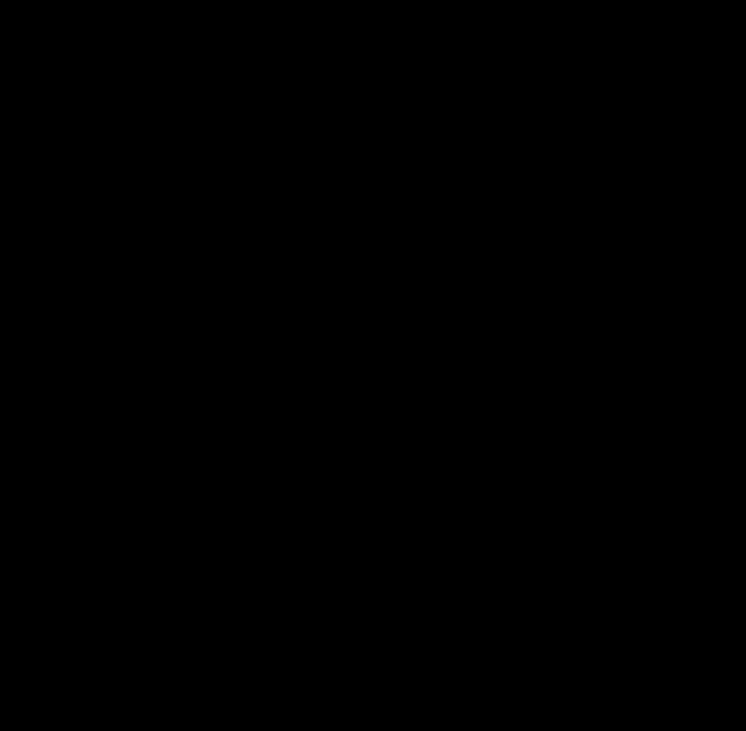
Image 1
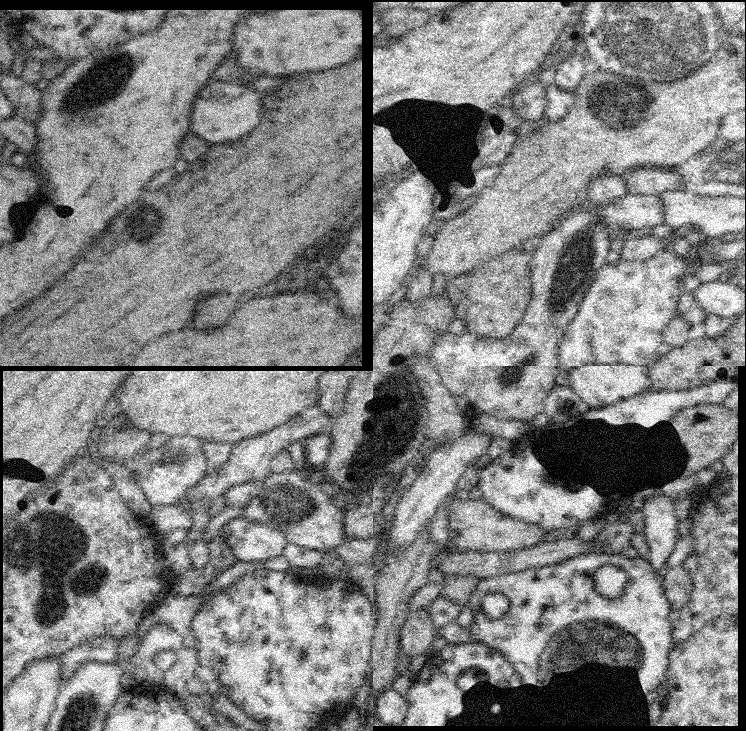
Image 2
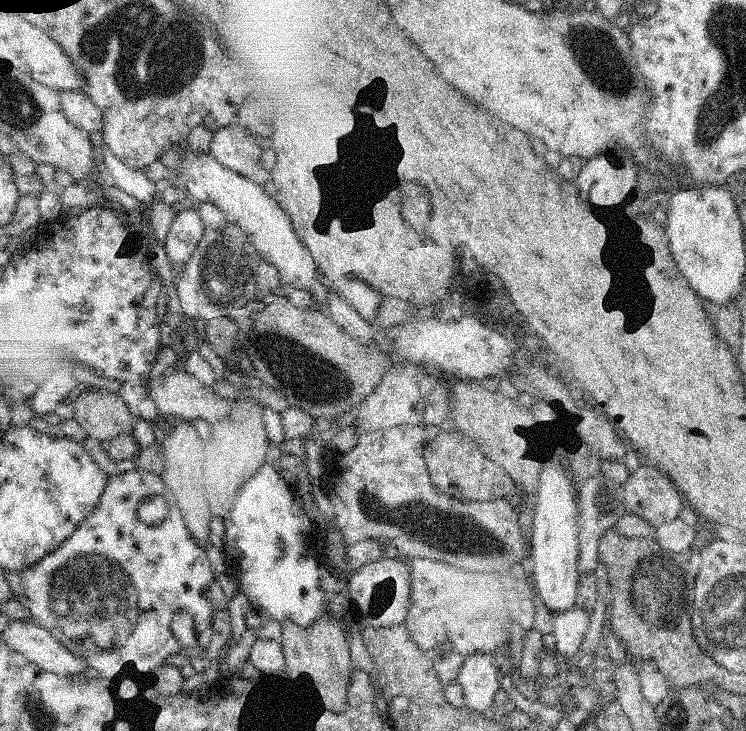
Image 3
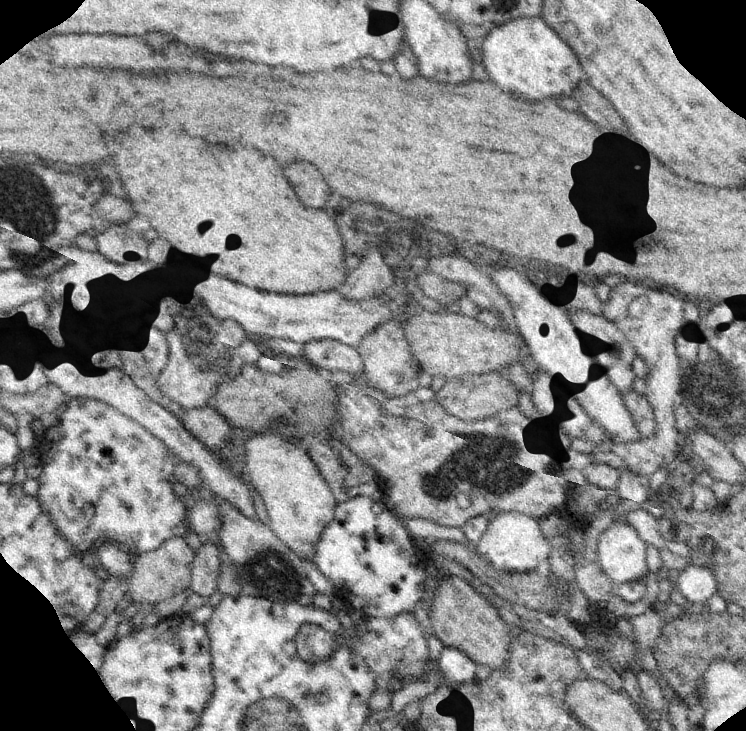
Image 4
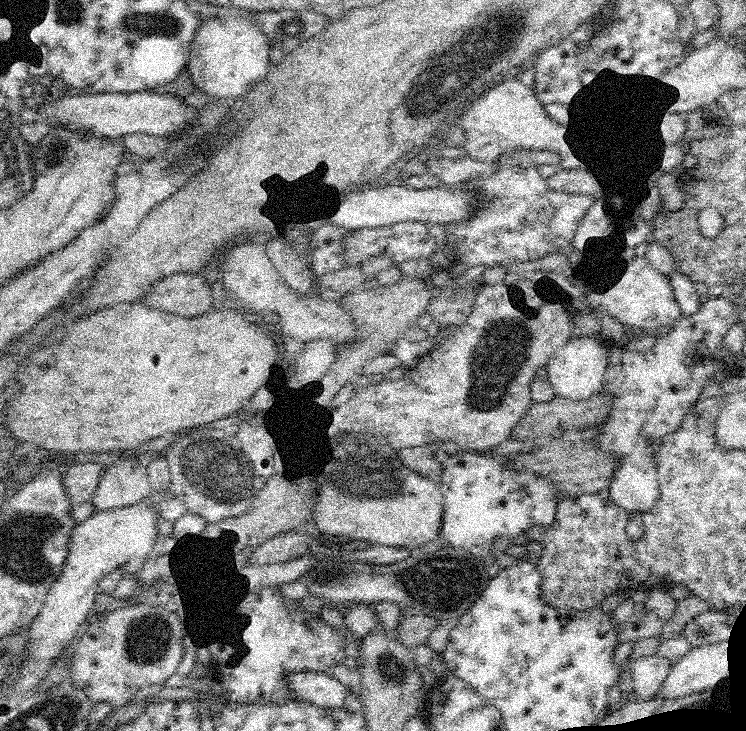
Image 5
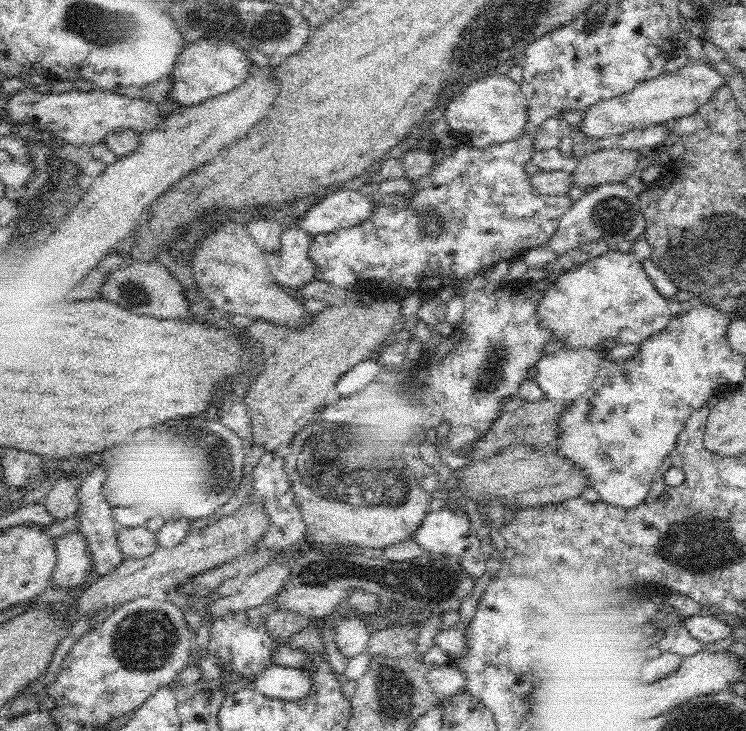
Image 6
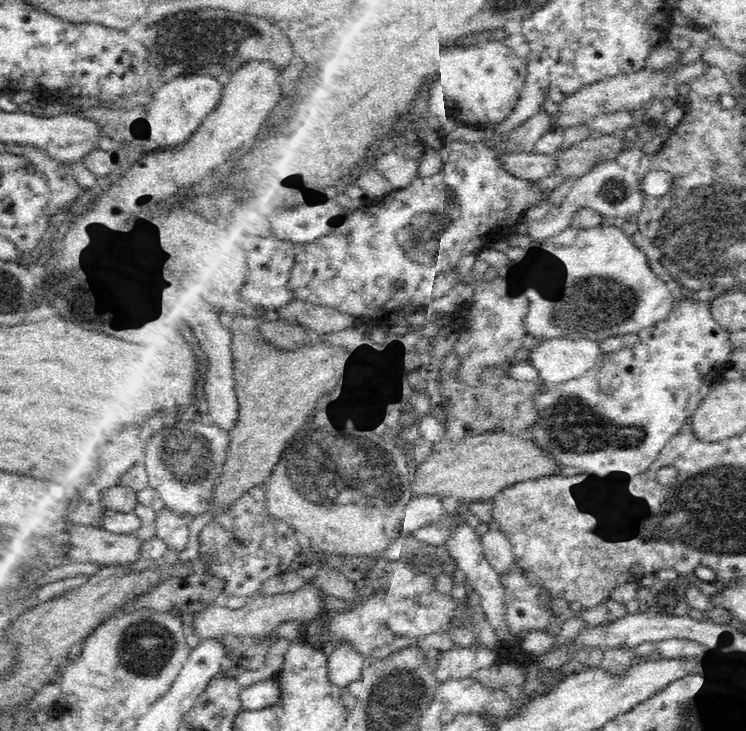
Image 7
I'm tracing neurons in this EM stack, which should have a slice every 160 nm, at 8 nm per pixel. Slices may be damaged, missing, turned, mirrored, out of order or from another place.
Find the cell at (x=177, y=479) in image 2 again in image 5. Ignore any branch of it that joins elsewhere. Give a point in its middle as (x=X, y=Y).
(x=126, y=482)

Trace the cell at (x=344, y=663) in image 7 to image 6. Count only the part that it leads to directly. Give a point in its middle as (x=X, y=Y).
(x=353, y=635)

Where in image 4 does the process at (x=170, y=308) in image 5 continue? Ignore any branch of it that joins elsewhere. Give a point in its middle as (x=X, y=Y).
(x=310, y=187)

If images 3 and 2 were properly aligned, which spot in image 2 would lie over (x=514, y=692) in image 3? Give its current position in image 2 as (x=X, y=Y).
(x=709, y=263)

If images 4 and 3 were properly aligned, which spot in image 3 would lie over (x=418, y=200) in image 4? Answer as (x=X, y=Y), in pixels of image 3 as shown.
(x=524, y=264)

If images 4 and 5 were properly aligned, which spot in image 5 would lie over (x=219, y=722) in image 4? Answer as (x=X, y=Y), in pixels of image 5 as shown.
(x=542, y=715)

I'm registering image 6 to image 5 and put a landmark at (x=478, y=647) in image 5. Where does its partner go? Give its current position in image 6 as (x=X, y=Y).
(x=478, y=647)

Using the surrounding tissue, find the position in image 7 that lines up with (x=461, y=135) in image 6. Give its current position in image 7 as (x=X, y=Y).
(x=467, y=113)

